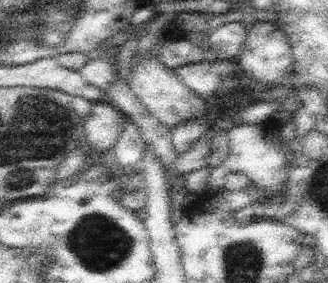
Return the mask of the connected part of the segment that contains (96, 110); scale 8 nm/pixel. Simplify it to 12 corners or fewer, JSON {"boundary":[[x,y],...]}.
{"boundary":[[106,100],[85,120],[91,151],[109,155],[127,115]]}

